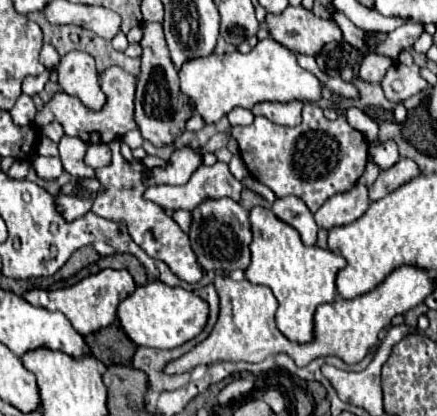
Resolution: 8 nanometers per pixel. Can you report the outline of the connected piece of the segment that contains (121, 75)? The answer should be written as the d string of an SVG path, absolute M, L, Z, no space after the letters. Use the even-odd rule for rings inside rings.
M109 67L103 73L99 73L101 79L101 89L107 95L105 107L101 107L99 111L91 111L89 107L85 107L77 97L67 95L63 91L55 93L51 97L51 101L45 103L45 107L37 113L35 123L39 127L45 127L53 121L59 121L65 129L65 135L69 137L79 137L85 143L111 143L115 139L121 139L127 131L137 129L137 123L133 119L133 97L135 97L135 77L127 75L127 71L123 71L121 67Z

